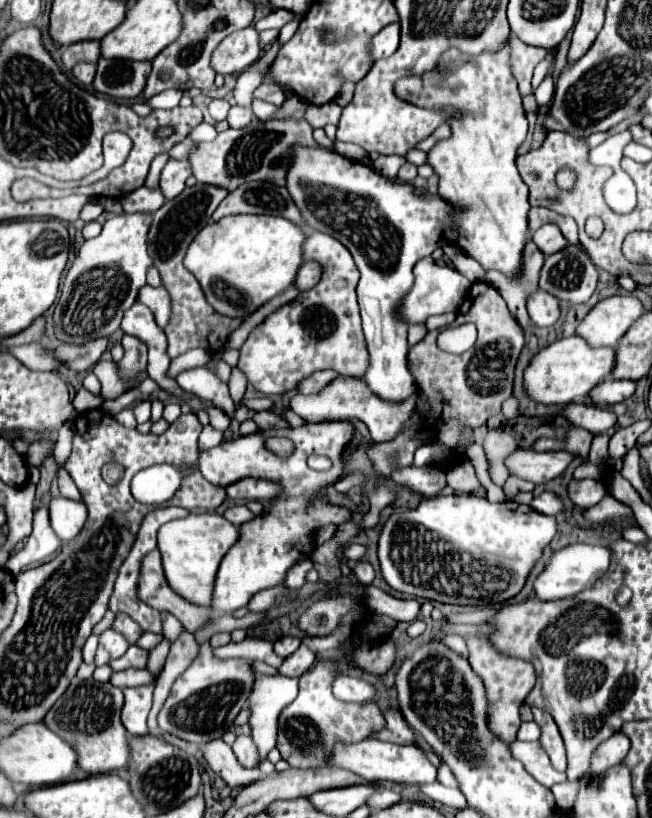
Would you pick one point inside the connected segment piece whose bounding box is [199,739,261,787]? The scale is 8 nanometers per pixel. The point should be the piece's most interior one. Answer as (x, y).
(217, 753)

